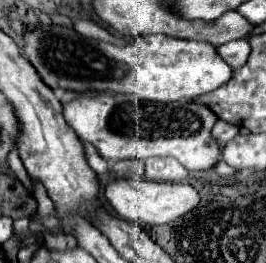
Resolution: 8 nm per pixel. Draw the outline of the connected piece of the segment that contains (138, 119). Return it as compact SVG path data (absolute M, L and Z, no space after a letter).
M79 95L63 107L65 121L75 129L83 143L91 143L97 153L113 163L123 159L175 157L189 171L211 169L219 161L217 141L211 137L211 127L217 117L201 105L189 101L151 103L133 95Z

